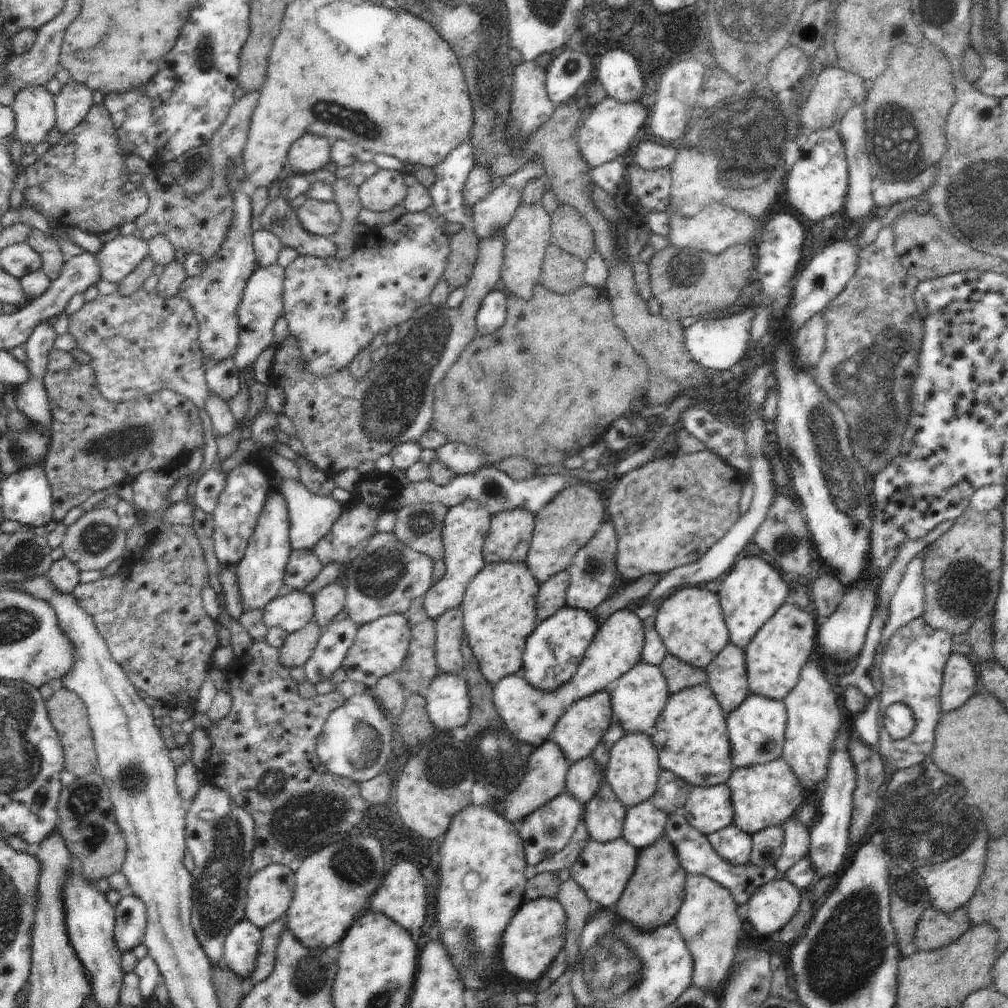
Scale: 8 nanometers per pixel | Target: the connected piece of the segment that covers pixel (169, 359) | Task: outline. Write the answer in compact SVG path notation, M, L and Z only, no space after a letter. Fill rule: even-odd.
M143 287L132 296L120 296L118 291L108 295L99 294L96 300L85 302L76 314L70 316L68 333L76 340L77 350L91 356L95 384L106 400L121 403L170 389L189 398L199 409L206 408L211 392L202 362L199 324L188 300L182 300L178 295L162 298L155 290L149 292Z

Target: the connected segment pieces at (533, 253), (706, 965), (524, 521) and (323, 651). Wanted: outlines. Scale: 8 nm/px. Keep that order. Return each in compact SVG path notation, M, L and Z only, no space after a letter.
M541 201L531 205L520 203L516 214L505 226L504 236L506 236L506 246L504 247L501 279L506 285L506 294L518 296L528 302L532 300L534 287L540 278L546 248L552 243L551 214L546 212Z
M687 875L684 898L676 913L674 926L682 935L693 958L692 985L702 990L716 990L727 977L742 938L740 909L725 886L704 875Z
M525 508L495 514L483 546L485 564L526 562L535 520L536 515Z
M348 617L328 625L328 630L318 639L312 656L303 664L308 681L313 685L324 680L332 681L334 672L341 667L352 646L358 628Z

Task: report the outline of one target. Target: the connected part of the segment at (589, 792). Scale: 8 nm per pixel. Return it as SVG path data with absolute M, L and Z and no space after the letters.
M590 755L584 760L578 760L568 769L565 791L566 794L574 796L578 802L581 802L582 806L585 806L591 798L594 798L603 783L601 770Z

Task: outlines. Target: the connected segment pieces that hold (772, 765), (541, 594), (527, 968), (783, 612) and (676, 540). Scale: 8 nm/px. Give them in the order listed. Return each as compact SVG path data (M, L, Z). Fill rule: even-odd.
M782 757L766 764L733 769L725 785L732 793L733 823L749 835L769 826L782 825L805 803L804 786Z
M568 570L560 571L539 586L540 590L536 595L536 623L538 625L566 605L565 596L569 586Z
M537 898L522 903L502 934L500 956L510 974L522 980L534 981L548 972L550 965L565 944L567 935L566 913L556 900Z
M788 602L784 603L743 649L750 694L784 700L796 686L802 667L812 654L816 638L814 618L805 609Z
M708 449L686 455L664 456L614 480L616 486L607 501L606 517L614 522L618 534L615 556L618 577L625 578L628 583L646 575L662 576L679 566L700 560L728 534L741 515L738 503L745 485L745 475Z

